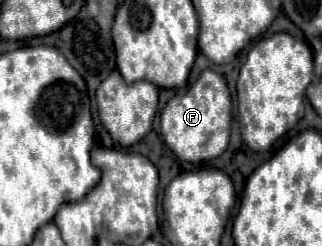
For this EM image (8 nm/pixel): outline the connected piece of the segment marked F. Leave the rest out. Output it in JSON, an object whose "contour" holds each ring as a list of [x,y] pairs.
{"contour":[[[205,69],[183,95],[169,99],[161,113],[161,135],[165,145],[183,161],[201,163],[219,157],[229,145],[231,133],[231,95],[221,75]]]}

